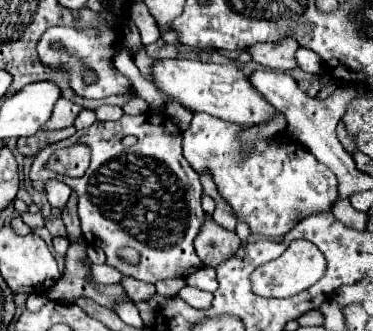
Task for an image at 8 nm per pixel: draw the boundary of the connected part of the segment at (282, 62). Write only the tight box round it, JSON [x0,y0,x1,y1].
[249,38,299,70]

